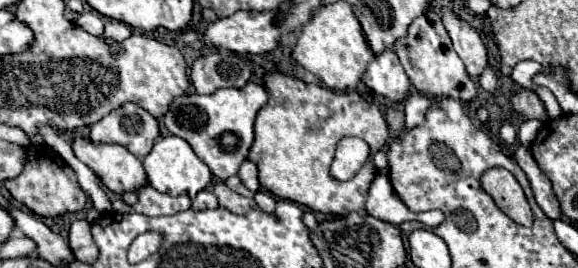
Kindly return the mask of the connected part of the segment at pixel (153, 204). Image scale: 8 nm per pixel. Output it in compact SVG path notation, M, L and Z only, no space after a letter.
M146 185L138 191L138 203L136 205L126 205L124 201L114 201L112 203L114 211L118 213L144 213L144 215L172 215L178 211L186 211L192 207L192 201L188 195L180 195L180 197L172 197L172 195L164 195L160 191L156 191L152 185Z

